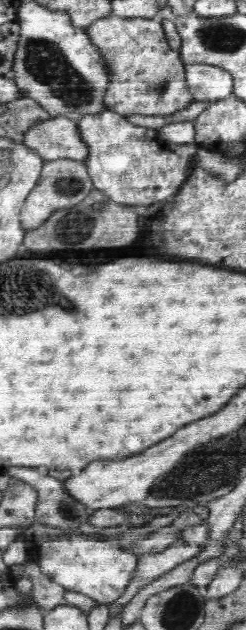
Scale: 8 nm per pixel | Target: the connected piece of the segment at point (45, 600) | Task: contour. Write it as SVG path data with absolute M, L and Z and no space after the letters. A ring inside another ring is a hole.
M27 561L24 564L25 574L30 576L33 583L31 591L34 604L39 609L51 610L60 605L66 605L64 593L67 589L62 585L54 583L41 571L41 568L34 561Z

